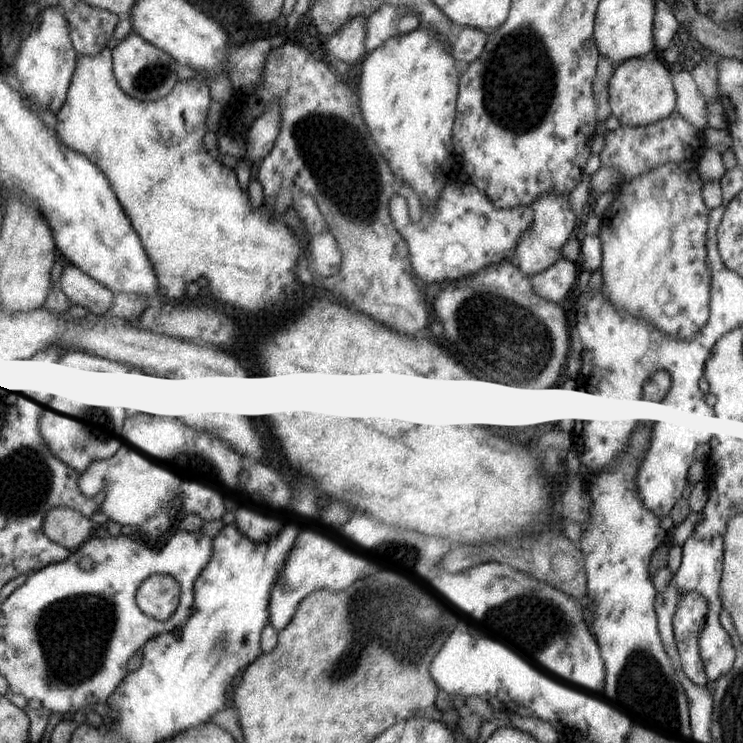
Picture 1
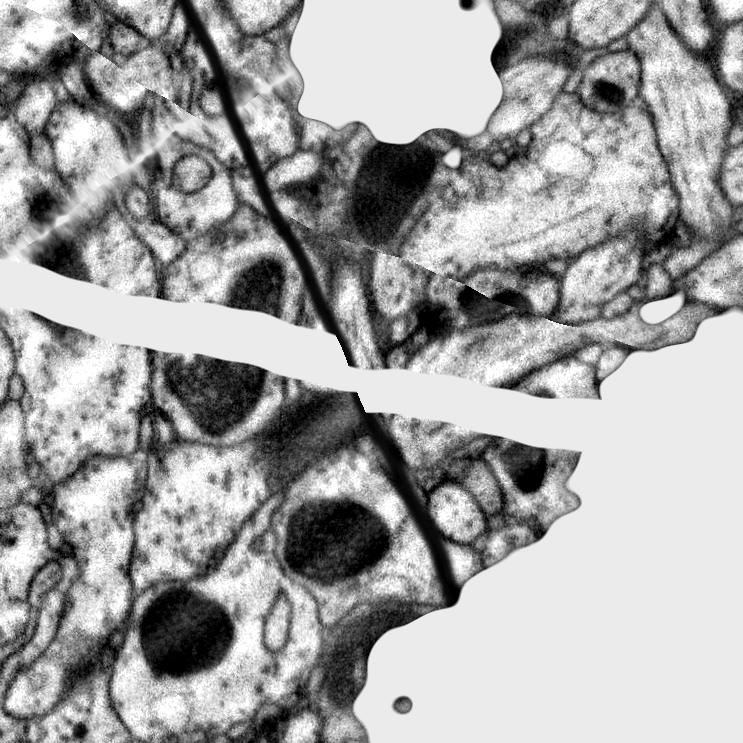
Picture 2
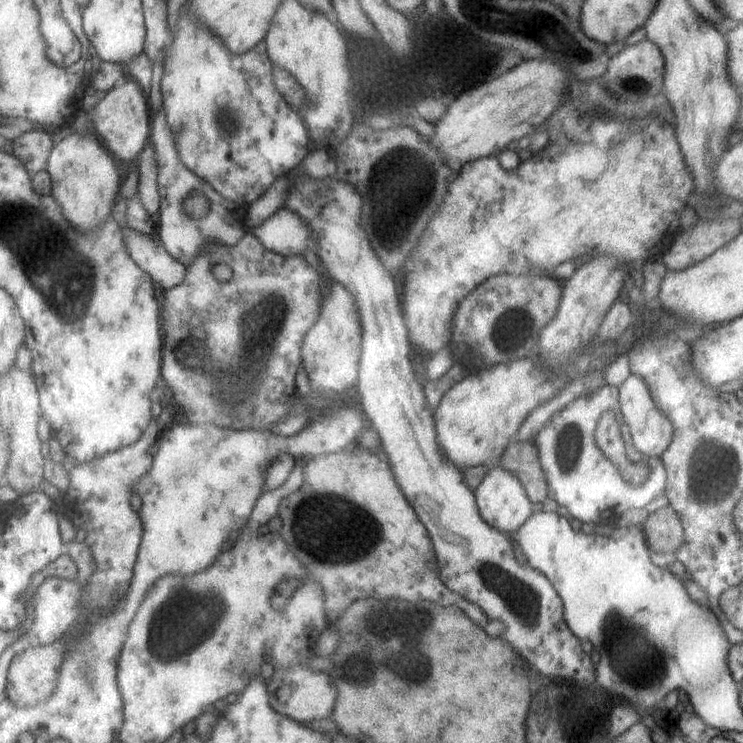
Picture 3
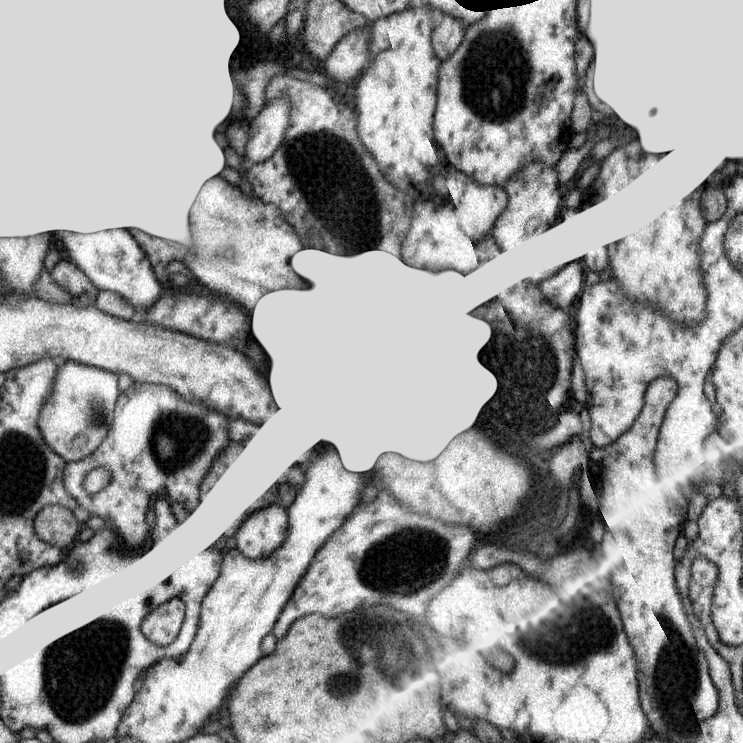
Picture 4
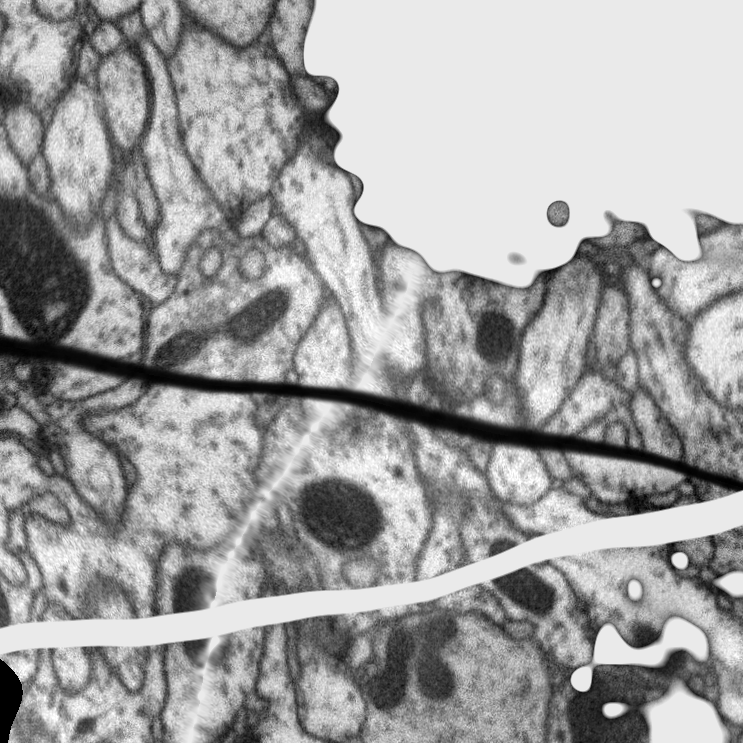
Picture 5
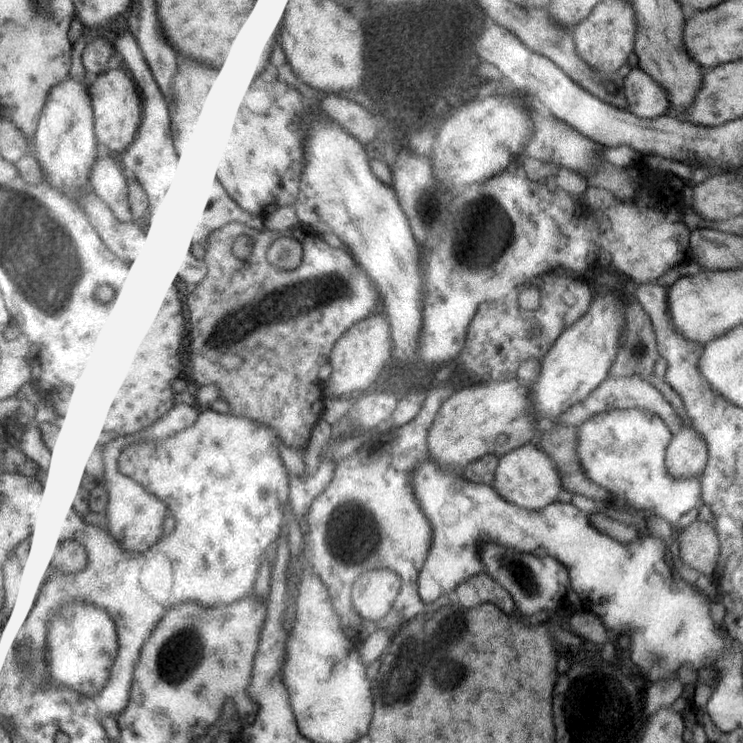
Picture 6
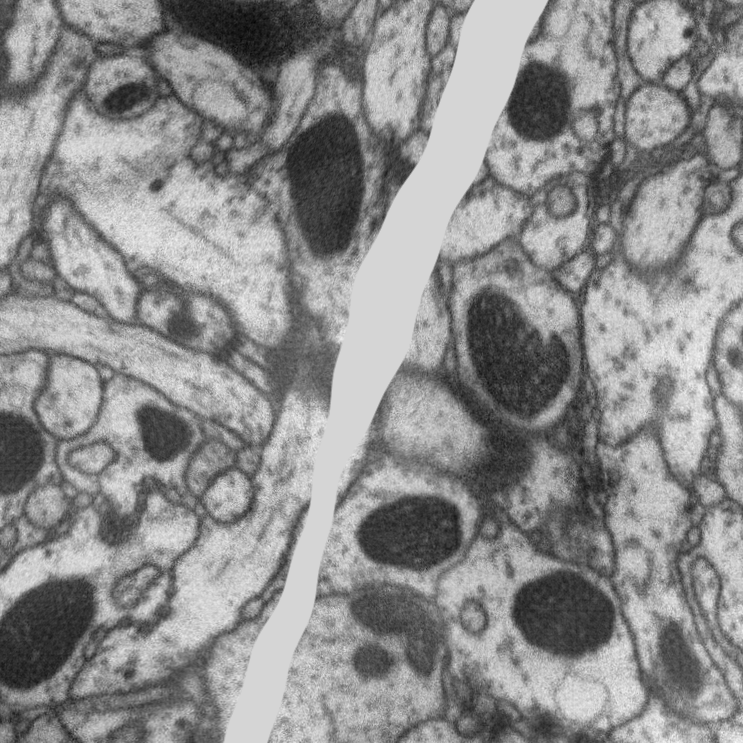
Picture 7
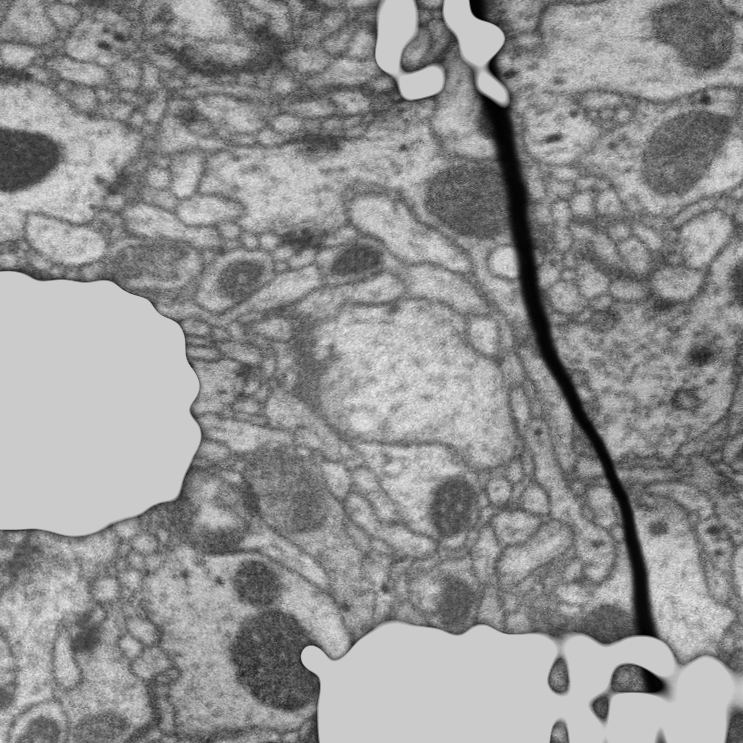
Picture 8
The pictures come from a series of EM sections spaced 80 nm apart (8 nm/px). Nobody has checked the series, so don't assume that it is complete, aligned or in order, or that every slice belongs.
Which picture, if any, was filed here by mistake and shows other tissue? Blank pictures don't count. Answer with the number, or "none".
8

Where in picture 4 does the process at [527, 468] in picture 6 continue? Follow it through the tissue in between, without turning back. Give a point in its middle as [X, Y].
[266, 530]

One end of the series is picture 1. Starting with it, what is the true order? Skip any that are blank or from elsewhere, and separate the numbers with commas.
1, 4, 7, 2, 3, 5, 6

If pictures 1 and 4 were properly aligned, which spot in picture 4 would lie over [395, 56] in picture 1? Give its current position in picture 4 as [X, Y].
[386, 75]

